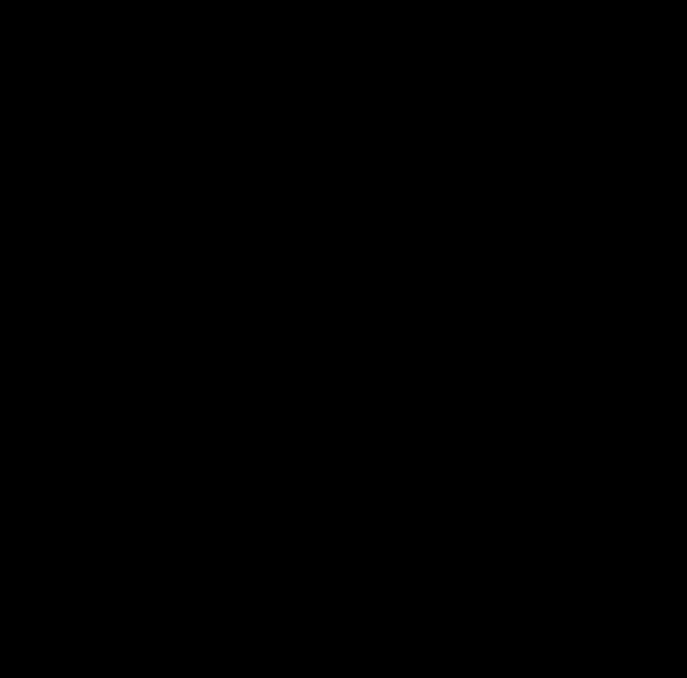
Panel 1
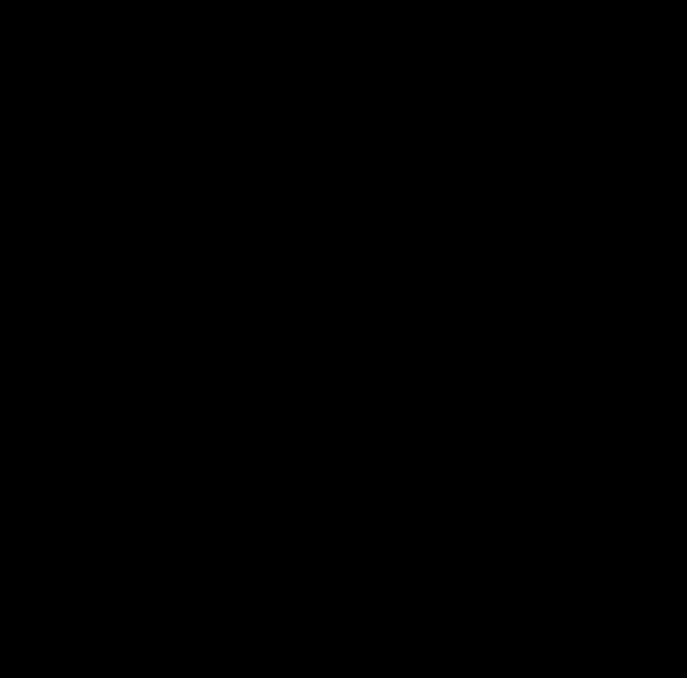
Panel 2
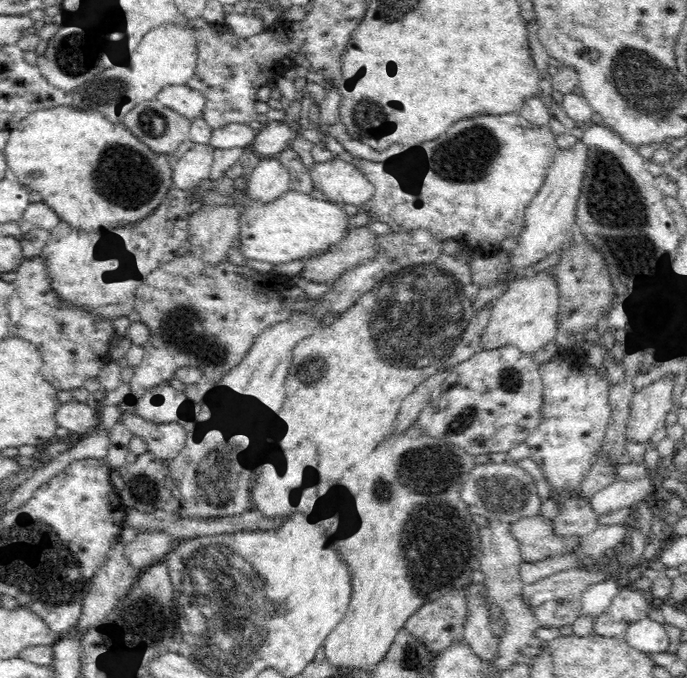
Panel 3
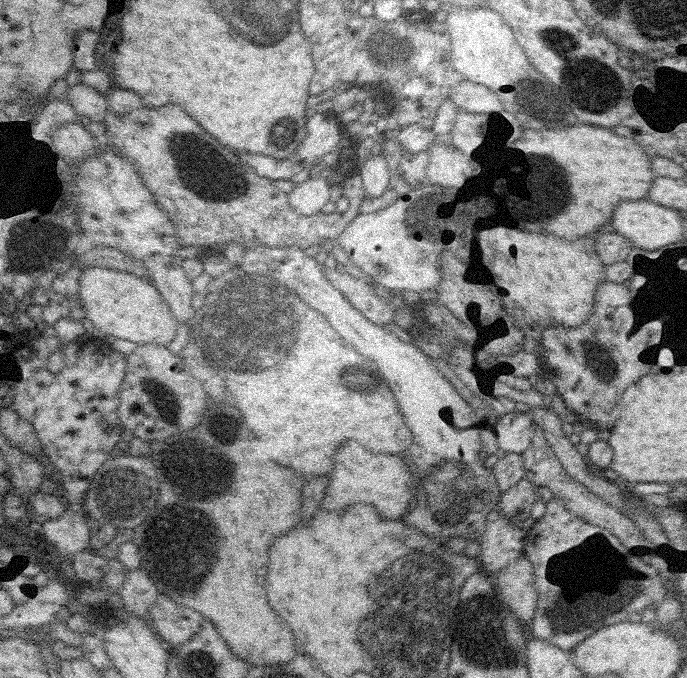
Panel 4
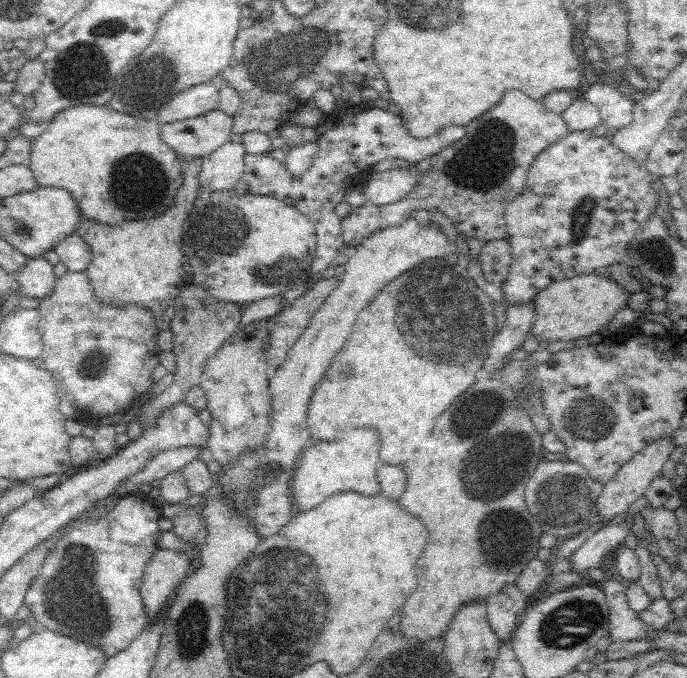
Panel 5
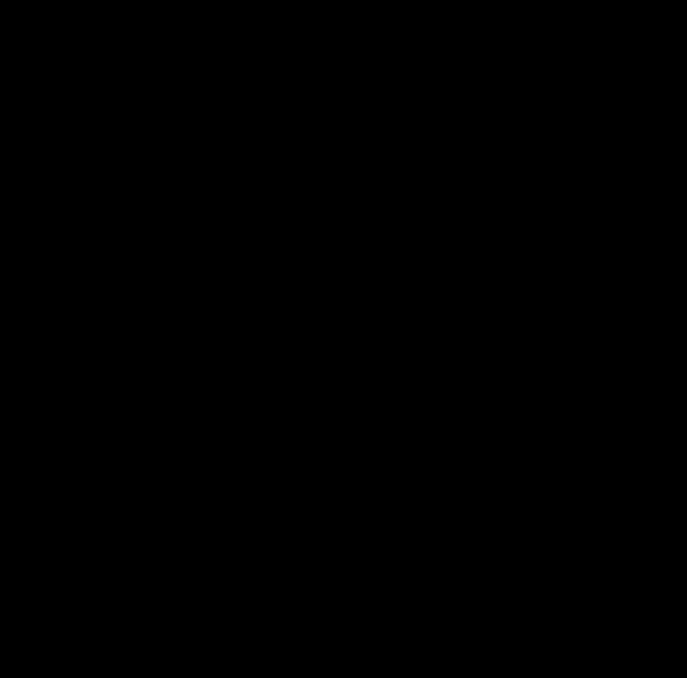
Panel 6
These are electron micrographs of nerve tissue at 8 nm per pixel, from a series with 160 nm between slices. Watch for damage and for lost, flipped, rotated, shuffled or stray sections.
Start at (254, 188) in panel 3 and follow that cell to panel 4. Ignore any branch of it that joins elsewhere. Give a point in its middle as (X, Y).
(375, 175)

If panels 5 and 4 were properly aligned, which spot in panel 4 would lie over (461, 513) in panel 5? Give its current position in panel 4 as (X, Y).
(222, 511)

